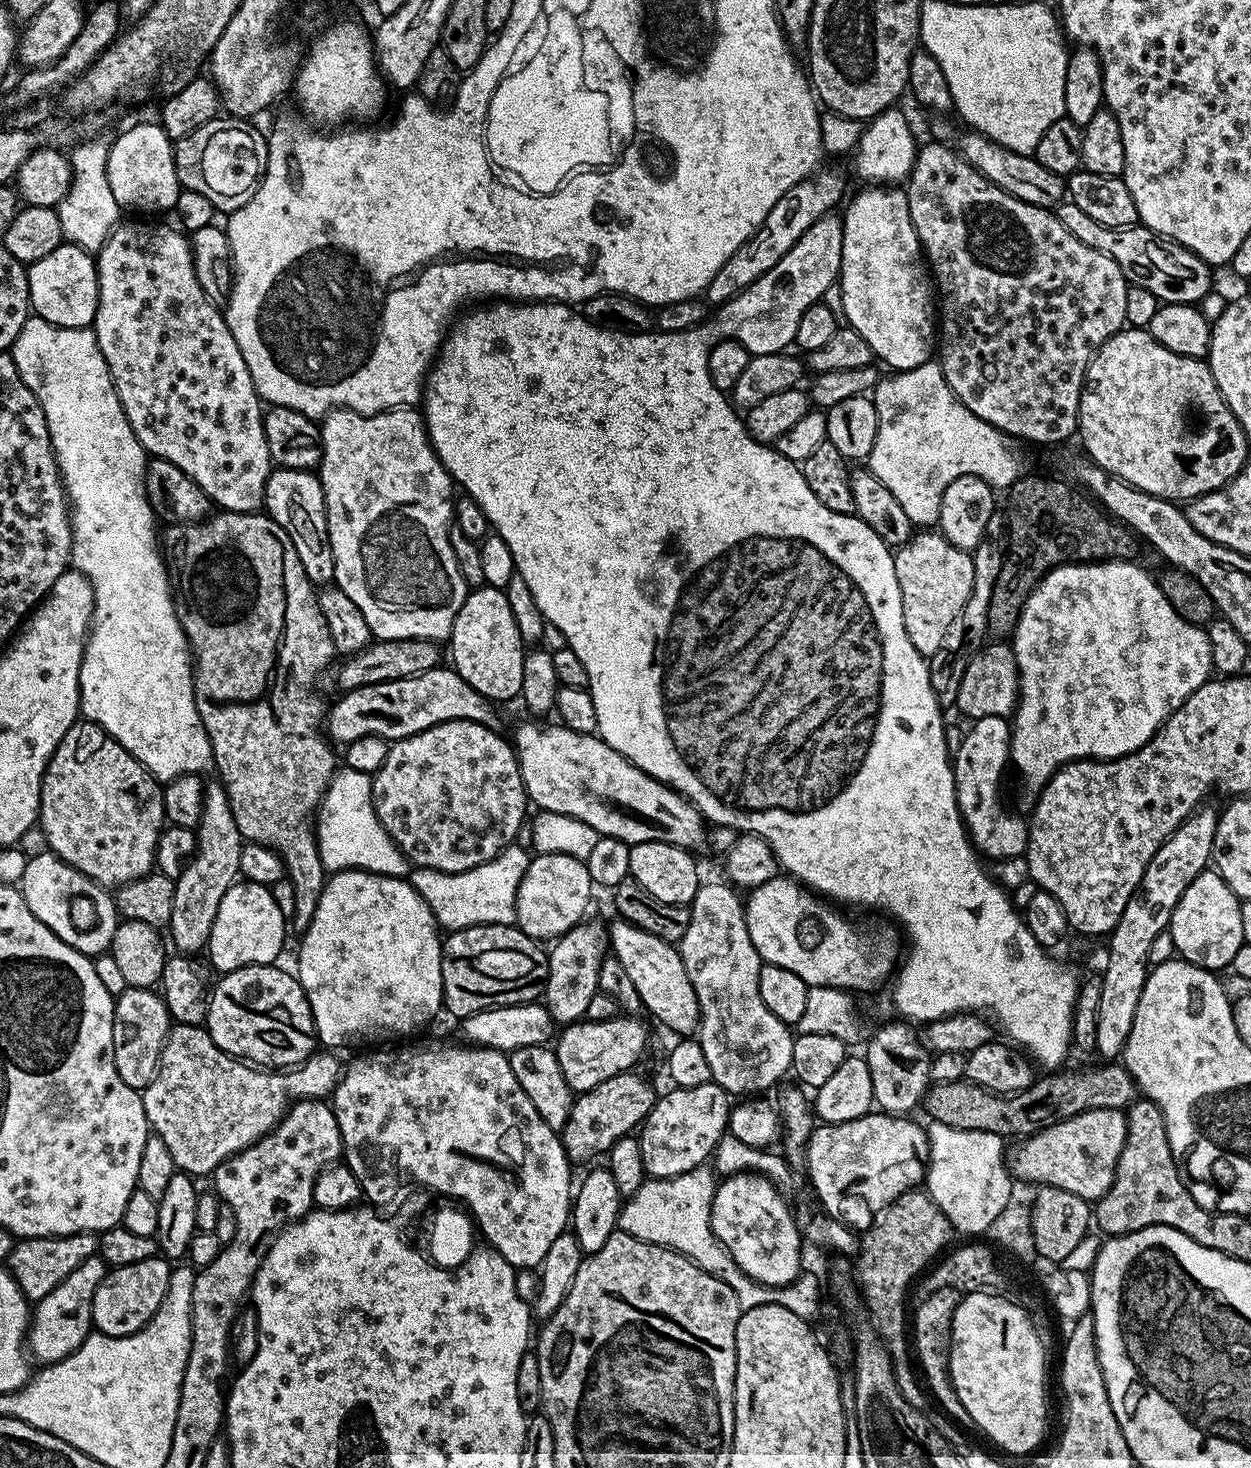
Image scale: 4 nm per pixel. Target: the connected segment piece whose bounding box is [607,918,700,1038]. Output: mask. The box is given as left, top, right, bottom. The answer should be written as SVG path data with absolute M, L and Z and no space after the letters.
M616 918L613 921L613 924L607 925L610 952L618 958L630 982L634 982L643 1011L648 1011L670 1031L677 1032L677 1037L691 1037L699 1029L700 1011L694 986L690 986L686 966L682 966L679 947L666 943L662 938L654 938L654 934L646 934L646 930L625 920Z

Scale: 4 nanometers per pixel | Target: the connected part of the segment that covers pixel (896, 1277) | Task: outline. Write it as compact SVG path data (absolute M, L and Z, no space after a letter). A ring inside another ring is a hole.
M927 1191L904 1192L879 1213L860 1236L860 1250L854 1264L856 1279L864 1276L864 1285L859 1287L861 1296L868 1292L868 1300L863 1303L863 1307L872 1304L872 1308L876 1308L876 1316L892 1316L892 1319L883 1319L884 1334L879 1339L883 1340L888 1336L883 1342L889 1358L896 1356L892 1361L892 1370L902 1398L906 1398L908 1404L919 1409L925 1407L926 1392L914 1371L914 1360L910 1355L906 1316L904 1320L904 1299L908 1296L908 1287L911 1286L912 1279L916 1275L919 1277L953 1243L952 1236L954 1237L954 1229L950 1220L932 1201ZM880 1308L884 1308L884 1312L880 1312Z

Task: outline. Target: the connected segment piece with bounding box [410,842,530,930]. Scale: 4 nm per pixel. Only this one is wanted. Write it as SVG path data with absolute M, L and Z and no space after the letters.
M515 842L505 846L494 858L461 872L439 872L429 868L416 868L410 883L430 906L437 925L444 930L469 928L479 924L516 923L515 900L519 883L527 872L530 852Z

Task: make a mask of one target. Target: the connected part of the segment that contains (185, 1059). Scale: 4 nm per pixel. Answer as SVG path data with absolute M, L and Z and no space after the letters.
M173 1023L160 1051L156 1076L142 1092L148 1127L164 1141L179 1171L187 1172L193 1178L211 1177L223 1160L268 1135L296 1101L327 1097L340 1081L342 1071L342 1064L332 1056L335 1055L331 1051L320 1050L293 1067L269 1070L224 1052L212 1041L207 1027Z

